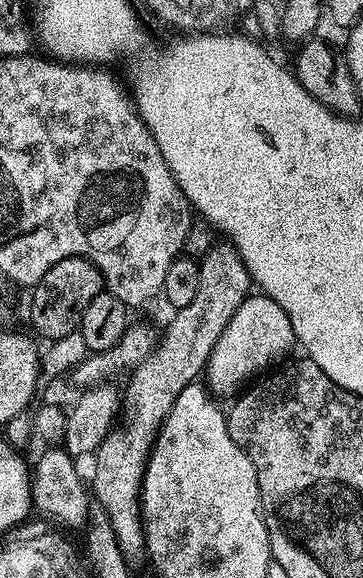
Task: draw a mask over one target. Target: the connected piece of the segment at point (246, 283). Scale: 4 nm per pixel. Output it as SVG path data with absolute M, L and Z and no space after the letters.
M220 242L224 243L210 248L205 253L204 259L199 260L198 294L191 299L190 305L179 308L173 314L176 316L169 321L168 328L162 331L155 351L147 355L137 365L135 371L127 376L128 388L125 389L124 387L122 391L122 419L124 417L124 424L121 425L120 423L119 426L111 430L94 454L96 472L92 475L92 483L90 479L90 487L94 492L95 502L100 504L109 517L121 552L128 561L134 561L139 555L143 556L146 551L144 516L140 510L140 487L144 483L144 470L148 464L148 455L152 451L152 442L156 439L156 434L160 432L166 413L170 413L170 405L174 405L178 393L182 393L182 389L186 389L186 385L197 382L201 378L218 337L222 337L222 329L226 329L230 317L234 317L234 313L242 305L242 301L248 298L254 287L252 277L246 269L239 251L232 246L231 242Z

